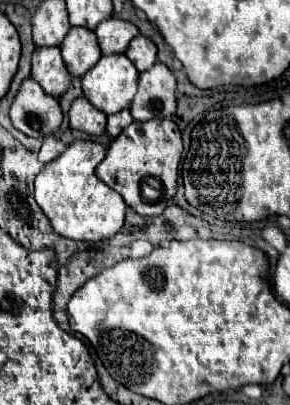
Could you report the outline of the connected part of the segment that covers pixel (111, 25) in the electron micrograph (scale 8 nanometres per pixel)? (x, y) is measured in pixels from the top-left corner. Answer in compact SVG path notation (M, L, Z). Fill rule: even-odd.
M110 17L110 19L102 21L94 29L94 33L98 37L98 45L100 45L102 53L124 53L130 39L138 35L138 29L130 21Z

